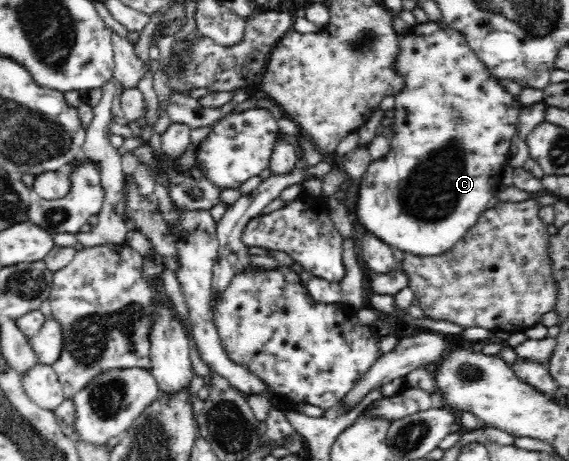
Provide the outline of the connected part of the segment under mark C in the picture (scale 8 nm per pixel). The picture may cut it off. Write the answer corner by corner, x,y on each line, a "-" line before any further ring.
444,21
433,23
417,23
410,31
402,35
400,50
394,61
394,70
404,77
406,84
399,93
395,94
395,116
392,119
393,137
390,139
391,149
378,160
372,160
362,177
359,187
356,213
358,221
373,236
381,239
393,249
404,253
431,256
449,252
476,224
481,213
487,210
487,203
493,199
494,190
507,180
508,153
512,139
516,137
516,123
522,109
517,96
507,92
492,75
488,67
478,59
477,55
468,46
463,34
451,29

